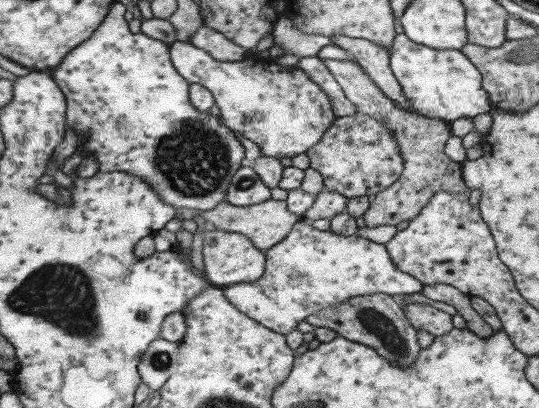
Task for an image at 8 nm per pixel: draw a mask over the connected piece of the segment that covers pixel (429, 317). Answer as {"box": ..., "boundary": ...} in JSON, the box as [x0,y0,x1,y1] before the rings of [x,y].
{"box":[403,302,453,337],"boundary":[[[414,302],[404,305],[403,313],[407,315],[414,330],[422,329],[434,337],[445,335],[453,328],[451,316],[444,313],[443,310],[435,309],[428,303]]]}

